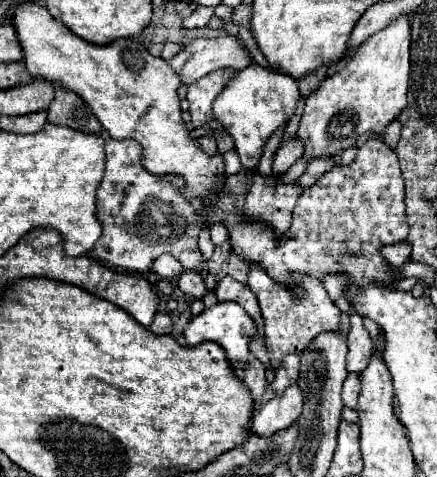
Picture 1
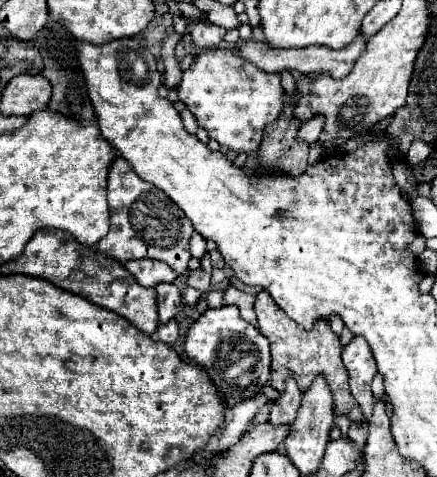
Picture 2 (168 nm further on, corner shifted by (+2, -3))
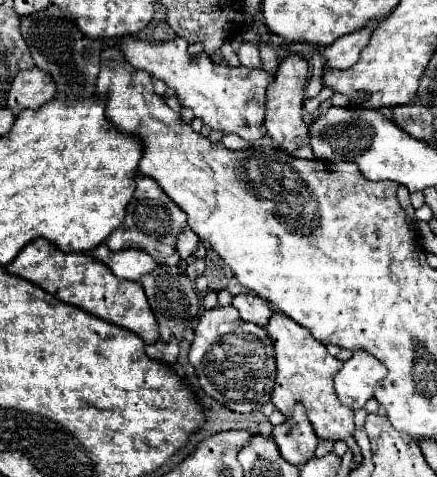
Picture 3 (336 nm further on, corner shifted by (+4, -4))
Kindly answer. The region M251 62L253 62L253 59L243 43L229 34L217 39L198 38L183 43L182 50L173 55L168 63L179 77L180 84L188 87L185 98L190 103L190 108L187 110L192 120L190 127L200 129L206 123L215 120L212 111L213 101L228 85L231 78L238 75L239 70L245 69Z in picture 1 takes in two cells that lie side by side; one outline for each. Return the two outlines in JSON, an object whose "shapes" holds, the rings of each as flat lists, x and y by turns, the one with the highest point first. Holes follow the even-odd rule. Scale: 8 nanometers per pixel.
{"shapes":[[[224,35,217,39,194,39,183,43,182,50,173,55,168,61,170,68,176,72,180,84,191,85,193,81,205,77,206,74,221,68,232,68,241,70,248,67,253,62,249,51,243,46,243,43,232,35]],[[232,68,216,69,205,77,193,81,191,85,187,85,187,95,185,96,190,108,187,110,190,113,190,127,200,129,206,123,215,120,215,115,212,111,213,101,215,101,222,89,228,85,231,78,238,75,239,70]]]}

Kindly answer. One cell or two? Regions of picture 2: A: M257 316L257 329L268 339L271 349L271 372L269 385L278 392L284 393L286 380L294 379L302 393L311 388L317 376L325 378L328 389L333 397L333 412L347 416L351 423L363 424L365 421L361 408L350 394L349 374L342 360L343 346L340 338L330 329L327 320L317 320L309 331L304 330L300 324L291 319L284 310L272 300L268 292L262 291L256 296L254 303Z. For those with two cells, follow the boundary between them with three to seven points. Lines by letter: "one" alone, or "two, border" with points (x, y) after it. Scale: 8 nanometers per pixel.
A: one

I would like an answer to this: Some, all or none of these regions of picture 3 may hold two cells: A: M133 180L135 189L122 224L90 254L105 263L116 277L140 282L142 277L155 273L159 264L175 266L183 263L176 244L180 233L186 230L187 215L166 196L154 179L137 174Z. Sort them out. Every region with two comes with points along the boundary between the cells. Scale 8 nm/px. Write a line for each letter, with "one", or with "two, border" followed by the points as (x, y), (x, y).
A: two, border (105, 241), (105, 244), (112, 251), (141, 248), (159, 263)

